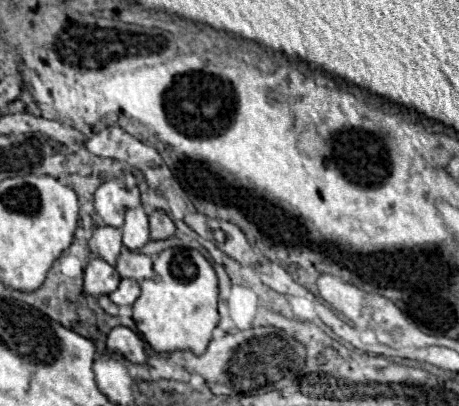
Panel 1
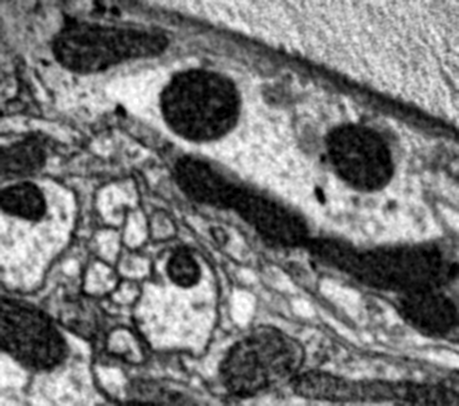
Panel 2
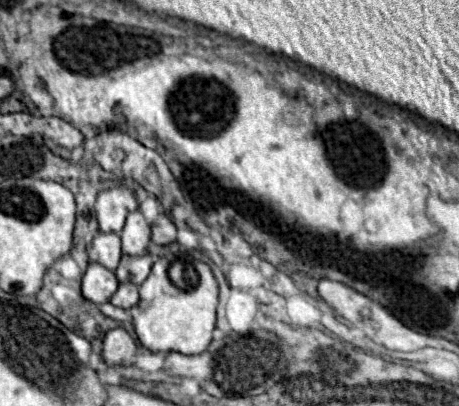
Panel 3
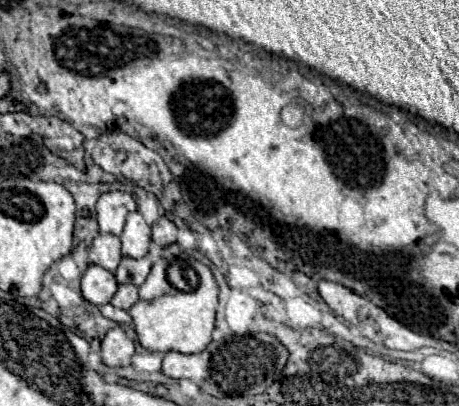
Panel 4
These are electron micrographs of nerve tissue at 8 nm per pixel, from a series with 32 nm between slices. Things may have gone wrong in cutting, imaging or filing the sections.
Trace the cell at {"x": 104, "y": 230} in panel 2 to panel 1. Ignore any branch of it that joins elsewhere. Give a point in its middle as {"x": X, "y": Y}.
{"x": 106, "y": 242}

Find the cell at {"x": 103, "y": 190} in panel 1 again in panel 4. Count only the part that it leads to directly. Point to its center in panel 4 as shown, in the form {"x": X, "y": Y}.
{"x": 112, "y": 208}

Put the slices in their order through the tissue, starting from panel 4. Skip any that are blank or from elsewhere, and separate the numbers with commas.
4, 3, 2, 1

